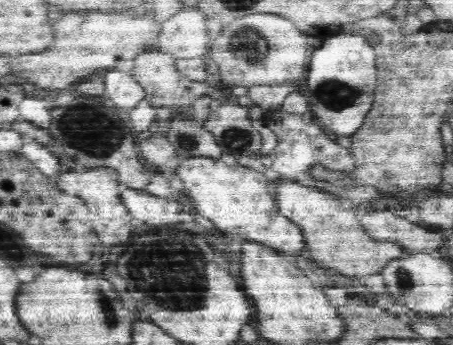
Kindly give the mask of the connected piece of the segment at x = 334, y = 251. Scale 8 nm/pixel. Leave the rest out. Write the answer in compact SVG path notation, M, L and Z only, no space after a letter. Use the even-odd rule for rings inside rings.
M283 180L276 185L277 212L288 218L303 236L303 244L309 250L309 260L325 272L345 278L359 278L365 274L381 272L391 260L403 256L399 246L371 242L359 222L365 215L345 198L331 198L331 194L305 187L297 182ZM341 234L341 236L339 236Z

